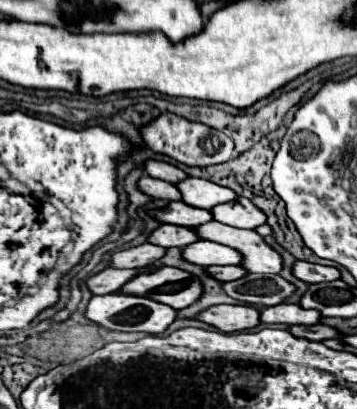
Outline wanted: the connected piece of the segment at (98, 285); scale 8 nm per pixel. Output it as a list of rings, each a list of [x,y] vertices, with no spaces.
[[[148,267],[148,269],[104,269],[92,277],[86,279],[86,287],[90,289],[92,295],[106,295],[106,293],[114,293],[120,289],[120,285],[124,285],[124,281],[128,281],[128,277],[134,277],[136,273],[148,273],[152,271],[154,267]]]

